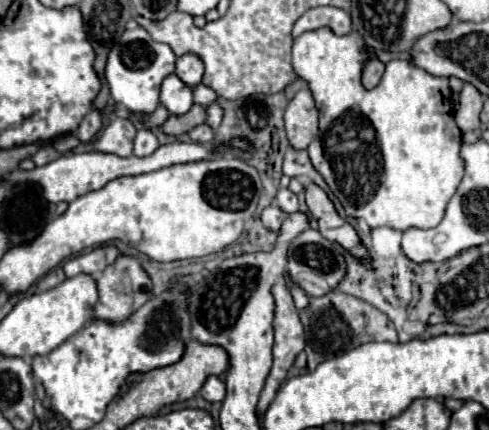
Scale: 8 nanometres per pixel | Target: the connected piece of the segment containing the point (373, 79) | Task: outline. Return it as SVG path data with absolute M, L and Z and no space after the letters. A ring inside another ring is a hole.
M371 58L367 60L365 68L363 68L363 86L365 88L375 88L383 76L383 70L385 70L385 64L379 62L377 58Z

